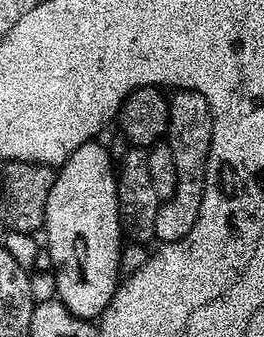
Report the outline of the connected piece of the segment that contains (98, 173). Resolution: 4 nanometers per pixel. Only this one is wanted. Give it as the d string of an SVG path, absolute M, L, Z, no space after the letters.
M96 140L87 142L79 151L71 151L71 155L56 170L57 178L55 183L51 183L51 195L47 195L47 215L45 216L45 228L43 236L49 244L49 261L51 272L54 275L55 287L57 288L56 300L62 301L71 311L71 315L82 317L85 321L93 321L100 318L102 311L111 303L119 284L117 272L121 269L121 241L123 242L123 230L121 227L121 216L119 215L119 199L117 198L117 174L115 172L115 162L109 157L108 148L104 144L97 145Z

